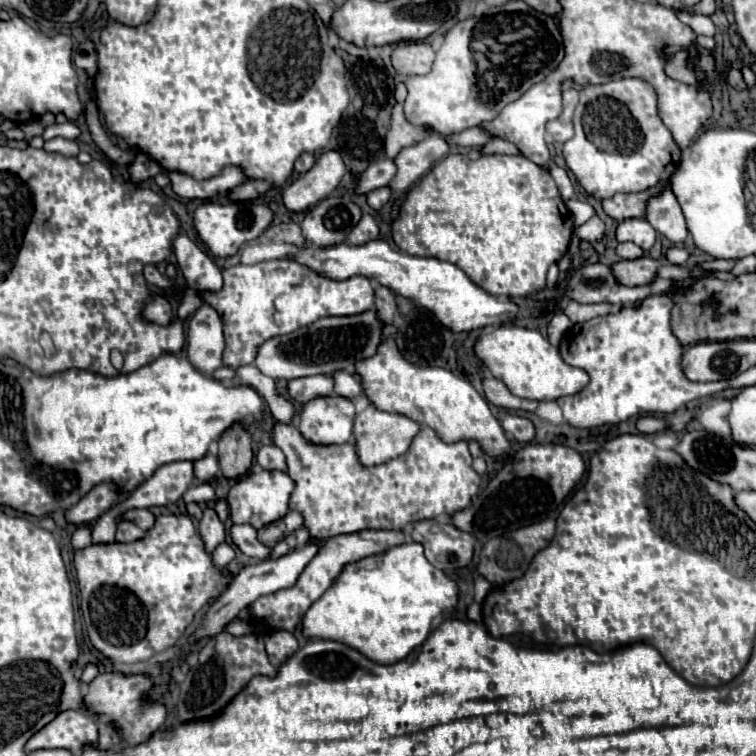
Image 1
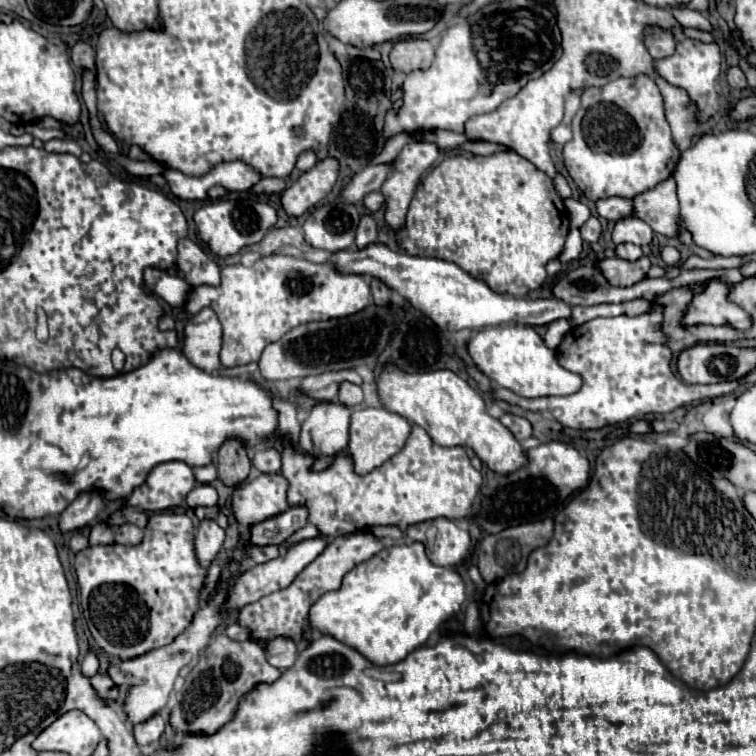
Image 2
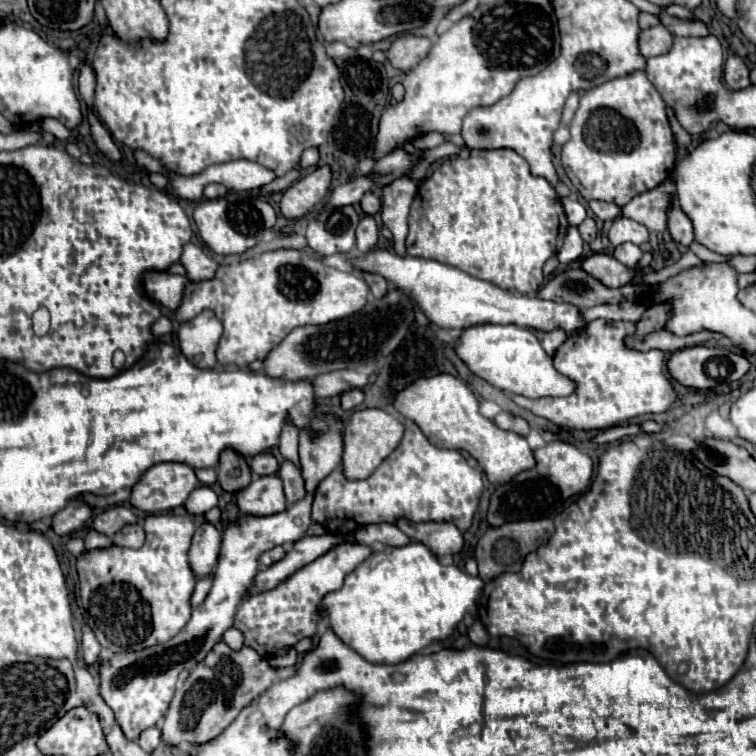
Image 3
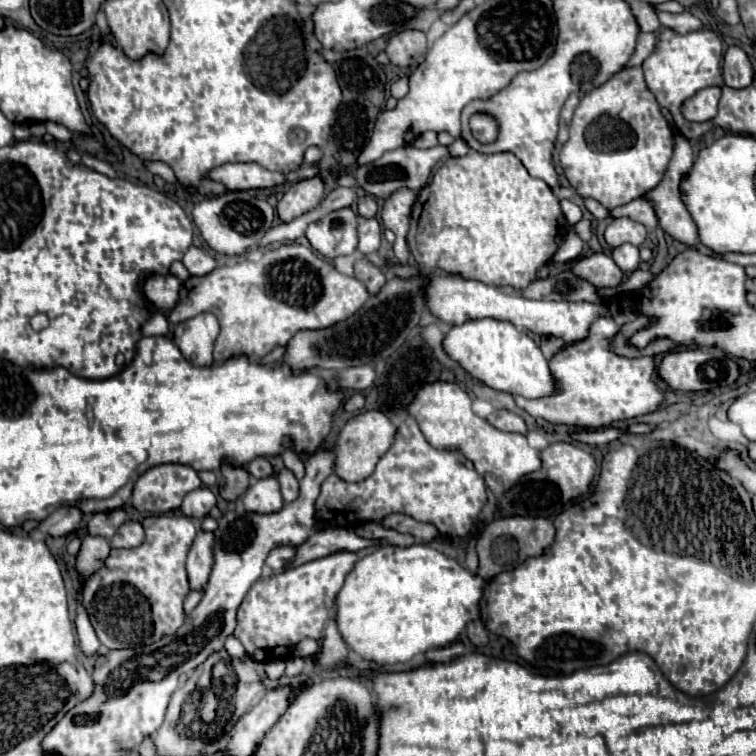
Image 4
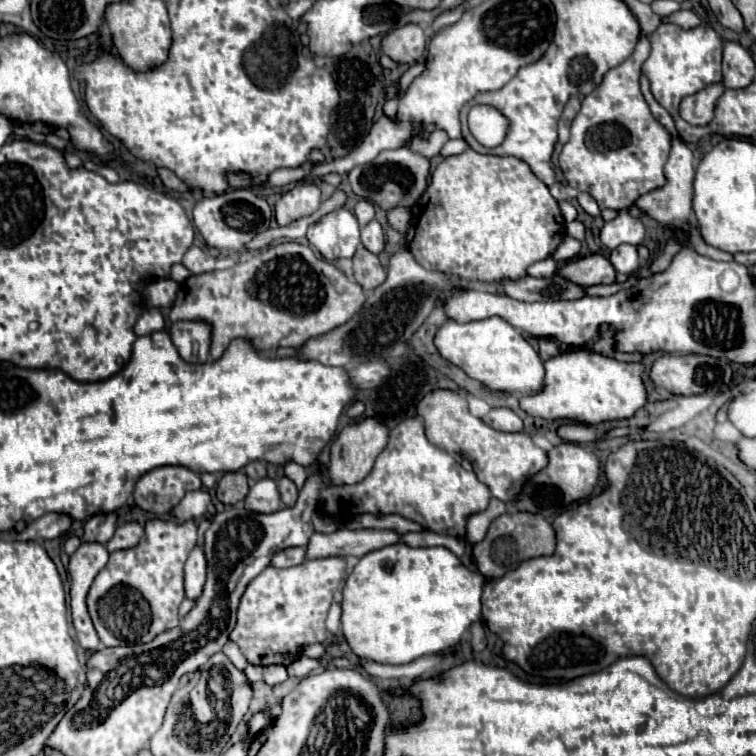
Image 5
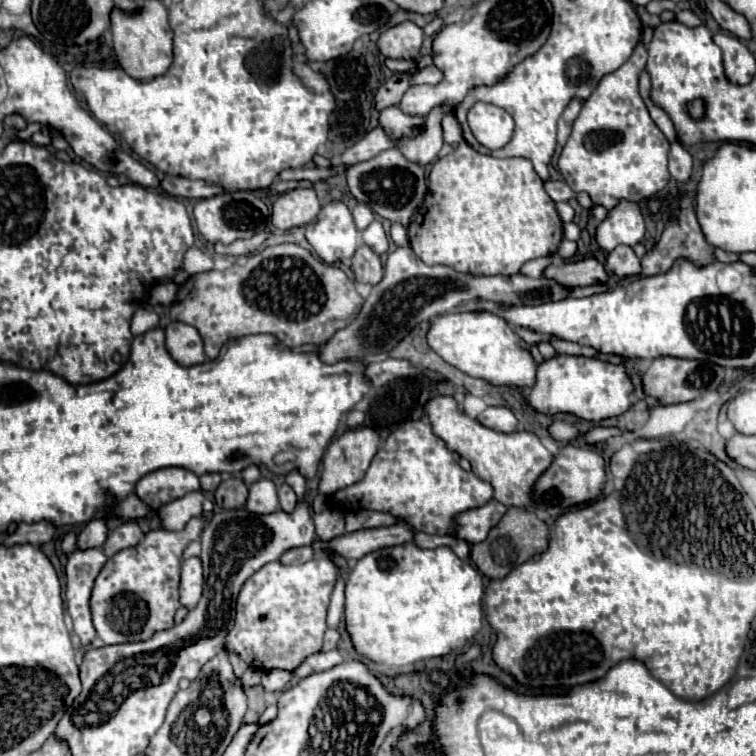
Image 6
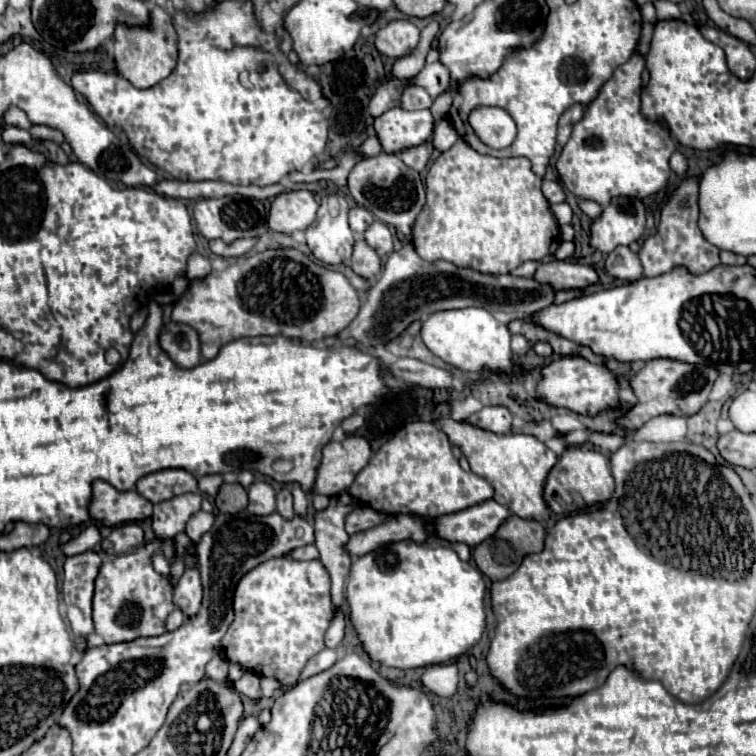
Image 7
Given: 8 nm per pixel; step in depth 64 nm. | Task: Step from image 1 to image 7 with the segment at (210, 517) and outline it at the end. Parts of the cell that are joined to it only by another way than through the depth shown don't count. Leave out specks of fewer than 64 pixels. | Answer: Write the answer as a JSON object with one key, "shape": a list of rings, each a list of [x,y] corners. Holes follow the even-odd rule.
{"shape":[[[186,570],[174,588],[172,602],[184,614],[194,616],[202,604],[202,584],[198,570]]]}

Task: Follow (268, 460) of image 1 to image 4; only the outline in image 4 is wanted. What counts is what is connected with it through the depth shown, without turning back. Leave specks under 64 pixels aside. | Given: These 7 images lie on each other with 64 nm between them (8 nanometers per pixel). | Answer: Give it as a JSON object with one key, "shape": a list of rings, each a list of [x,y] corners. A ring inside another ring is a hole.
{"shape":[[[254,458],[246,470],[254,476],[254,478],[266,478],[266,476],[272,476],[272,464],[266,460],[266,458]]]}

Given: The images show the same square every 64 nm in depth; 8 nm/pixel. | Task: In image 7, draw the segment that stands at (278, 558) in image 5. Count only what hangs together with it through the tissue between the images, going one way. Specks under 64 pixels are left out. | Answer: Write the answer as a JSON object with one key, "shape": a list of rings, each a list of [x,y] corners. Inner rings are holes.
{"shape":[[[310,544],[310,546],[304,546],[304,548],[292,550],[290,558],[294,558],[294,560],[316,560],[318,558],[318,550],[316,550],[314,544]]]}

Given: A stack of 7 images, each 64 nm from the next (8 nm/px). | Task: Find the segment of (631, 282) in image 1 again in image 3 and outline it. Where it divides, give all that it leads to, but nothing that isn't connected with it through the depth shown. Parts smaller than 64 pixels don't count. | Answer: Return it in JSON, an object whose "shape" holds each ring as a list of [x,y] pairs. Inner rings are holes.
{"shape":[[[644,252],[640,264],[634,270],[630,270],[624,264],[620,264],[614,256],[592,254],[590,258],[582,260],[582,270],[608,288],[620,288],[620,286],[626,286],[628,282],[632,282],[632,278],[638,274],[638,270],[646,268],[650,262],[652,262],[650,252]]]}

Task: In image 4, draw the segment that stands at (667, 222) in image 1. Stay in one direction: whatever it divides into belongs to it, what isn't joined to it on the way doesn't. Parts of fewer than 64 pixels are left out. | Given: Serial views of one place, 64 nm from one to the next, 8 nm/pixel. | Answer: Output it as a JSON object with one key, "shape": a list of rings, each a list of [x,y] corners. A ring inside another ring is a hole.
{"shape":[[[636,198],[636,200],[628,202],[626,206],[612,208],[612,210],[610,210],[610,218],[620,218],[620,216],[628,216],[628,218],[644,224],[648,230],[652,230],[652,228],[658,226],[654,208],[646,202],[646,198]]]}

